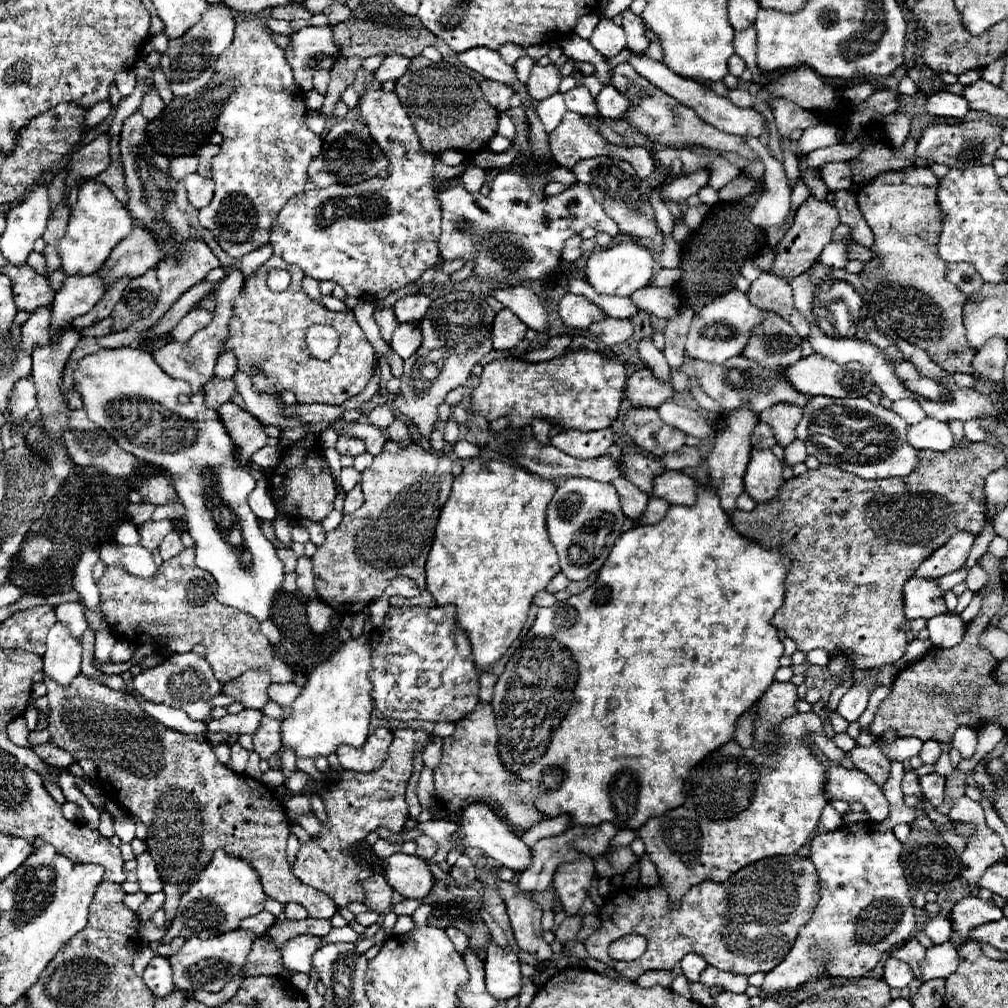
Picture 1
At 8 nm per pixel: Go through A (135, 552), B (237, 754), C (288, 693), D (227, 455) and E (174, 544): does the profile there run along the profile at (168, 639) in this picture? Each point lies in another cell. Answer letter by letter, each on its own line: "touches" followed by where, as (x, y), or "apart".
A: touches (131, 573)
B: apart
C: touches (282, 682)
D: touches (215, 590)
E: touches (174, 556)

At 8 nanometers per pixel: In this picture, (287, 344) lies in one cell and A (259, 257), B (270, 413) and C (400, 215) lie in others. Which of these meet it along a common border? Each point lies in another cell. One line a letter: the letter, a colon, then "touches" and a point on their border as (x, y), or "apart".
A: touches (258, 266)
B: touches (253, 385)
C: touches (290, 263)

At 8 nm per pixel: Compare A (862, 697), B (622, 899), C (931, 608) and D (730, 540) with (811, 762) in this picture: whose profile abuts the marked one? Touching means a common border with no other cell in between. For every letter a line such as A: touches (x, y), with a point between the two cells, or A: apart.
A: apart
B: touches (717, 881)
C: apart
D: touches (684, 786)

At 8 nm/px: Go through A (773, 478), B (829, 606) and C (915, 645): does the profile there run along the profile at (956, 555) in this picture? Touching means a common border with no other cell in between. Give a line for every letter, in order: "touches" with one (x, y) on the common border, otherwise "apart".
A: apart
B: touches (942, 545)
C: apart

